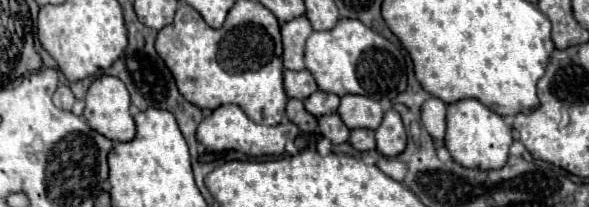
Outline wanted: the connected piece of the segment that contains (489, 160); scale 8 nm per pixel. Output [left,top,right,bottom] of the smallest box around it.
[446,98,512,170]

